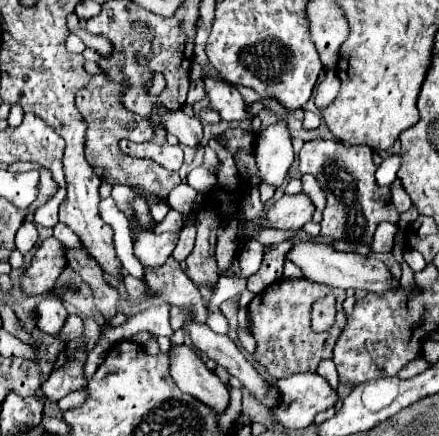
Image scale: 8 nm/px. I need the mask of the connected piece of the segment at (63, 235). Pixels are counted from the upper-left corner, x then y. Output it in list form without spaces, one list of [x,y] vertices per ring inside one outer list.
[[[58,222],[56,226],[54,226],[54,236],[64,244],[64,246],[68,246],[68,248],[76,248],[76,246],[84,246],[76,236],[74,236],[74,232],[70,232],[62,222]]]

